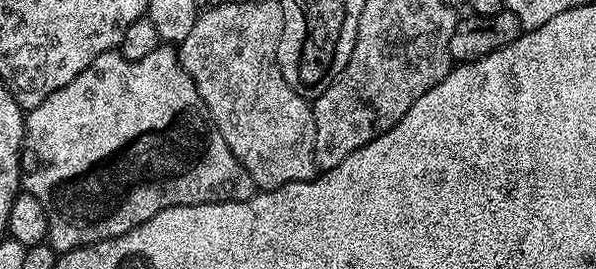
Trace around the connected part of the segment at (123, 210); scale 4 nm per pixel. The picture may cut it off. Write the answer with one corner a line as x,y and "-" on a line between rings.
161,44
145,60
125,60
125,56
118,49
105,52
85,68
65,88
57,88
41,104
26,111
23,123
23,147
19,153
19,180
22,189
26,193
37,196
41,205
45,208
45,216
49,216
49,232
47,242
57,252
76,250
82,246
92,246
98,242
104,242
110,238
121,236
157,216
165,208
174,206
192,206
193,204
205,204
206,202
248,202
257,193
257,187
253,176
245,172
245,168
229,152
229,144
225,144
225,136
217,128
213,116
209,116
209,108
205,108
205,100
201,100
201,92
193,84
193,80
185,72
185,68
179,63
178,53
170,45

